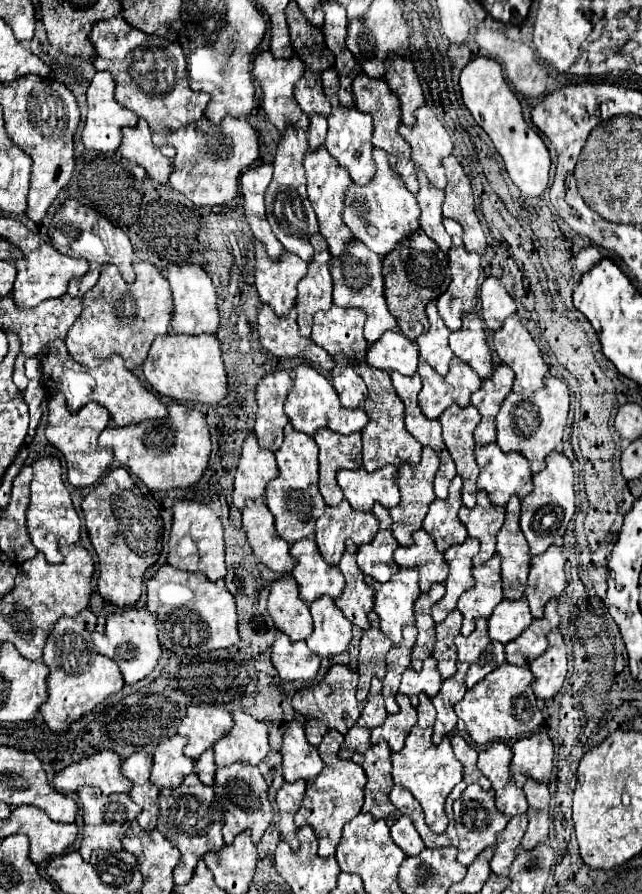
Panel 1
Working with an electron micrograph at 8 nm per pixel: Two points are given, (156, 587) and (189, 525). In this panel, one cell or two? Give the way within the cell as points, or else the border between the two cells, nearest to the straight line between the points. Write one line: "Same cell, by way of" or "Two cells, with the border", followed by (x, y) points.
Two cells, with the border (168, 563), (171, 566), (174, 566), (175, 568), (178, 568), (182, 571), (202, 572), (211, 582), (223, 582)

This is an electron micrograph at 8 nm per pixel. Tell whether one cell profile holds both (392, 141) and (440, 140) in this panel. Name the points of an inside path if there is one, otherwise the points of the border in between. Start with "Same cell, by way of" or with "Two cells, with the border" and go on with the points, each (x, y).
Two cells, with the border (402, 123), (398, 129), (399, 134), (411, 145), (412, 159), (419, 170)

